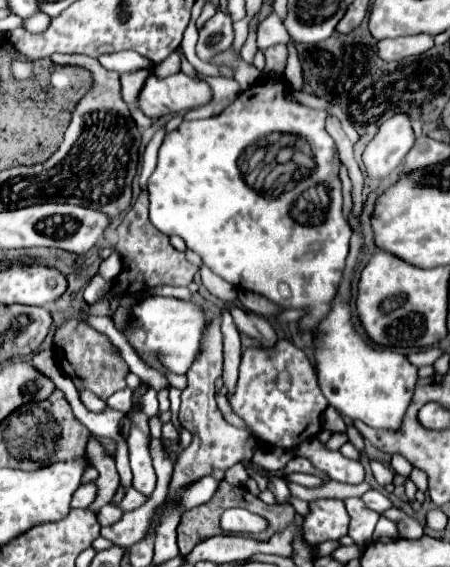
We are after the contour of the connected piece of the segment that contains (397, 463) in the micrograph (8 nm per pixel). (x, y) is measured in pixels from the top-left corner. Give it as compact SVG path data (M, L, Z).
M394 453L392 455L392 469L398 473L398 475L402 475L402 477L408 477L410 475L410 471L412 471L412 465L400 455L400 453Z

